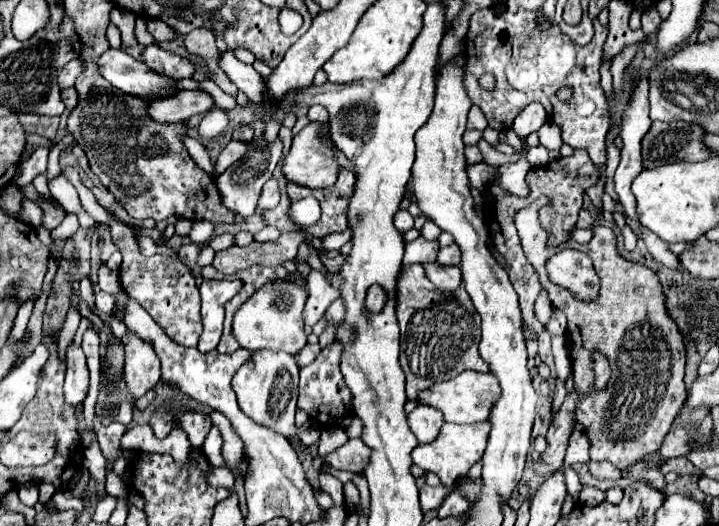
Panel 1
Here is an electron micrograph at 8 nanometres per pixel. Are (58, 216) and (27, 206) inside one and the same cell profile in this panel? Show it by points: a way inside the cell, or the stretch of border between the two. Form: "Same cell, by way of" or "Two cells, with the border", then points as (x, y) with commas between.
Two cells, with the border (37, 203), (44, 212), (44, 218), (41, 227)

